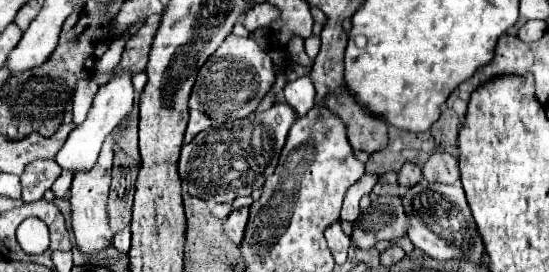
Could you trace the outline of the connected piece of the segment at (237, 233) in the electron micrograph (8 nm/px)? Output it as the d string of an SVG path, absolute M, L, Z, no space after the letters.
M239 208L239 210L233 210L231 216L225 220L223 228L227 232L227 236L237 244L241 246L241 238L245 236L245 222L249 220L249 208Z

